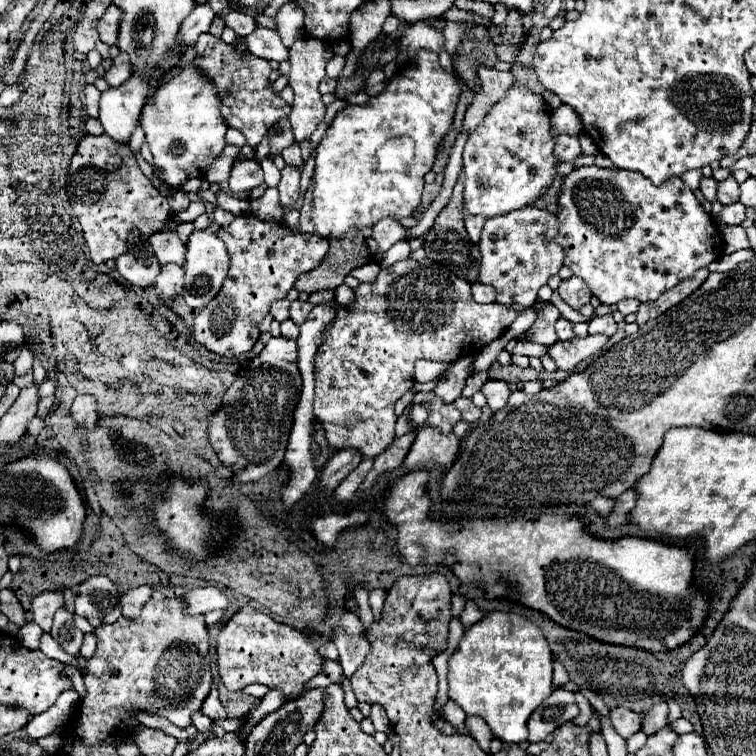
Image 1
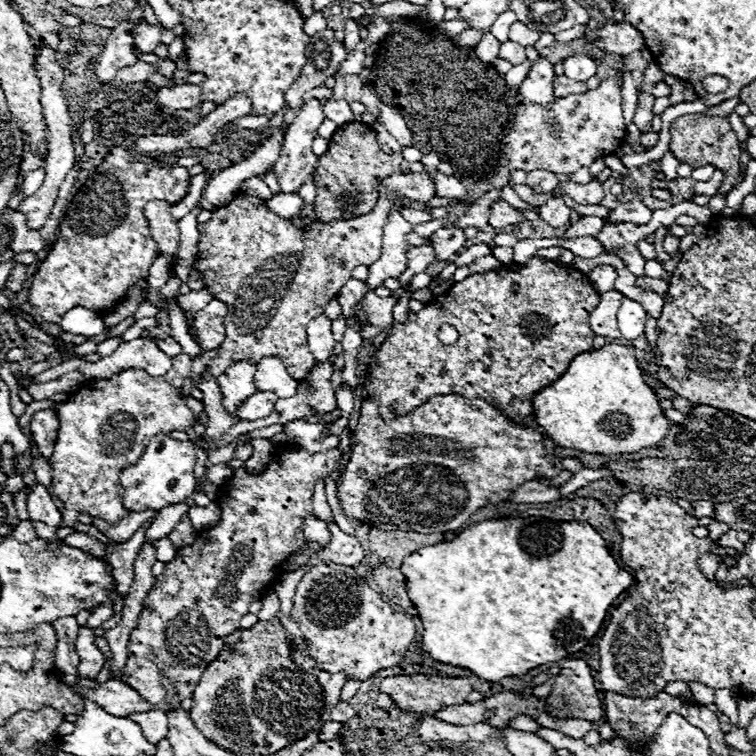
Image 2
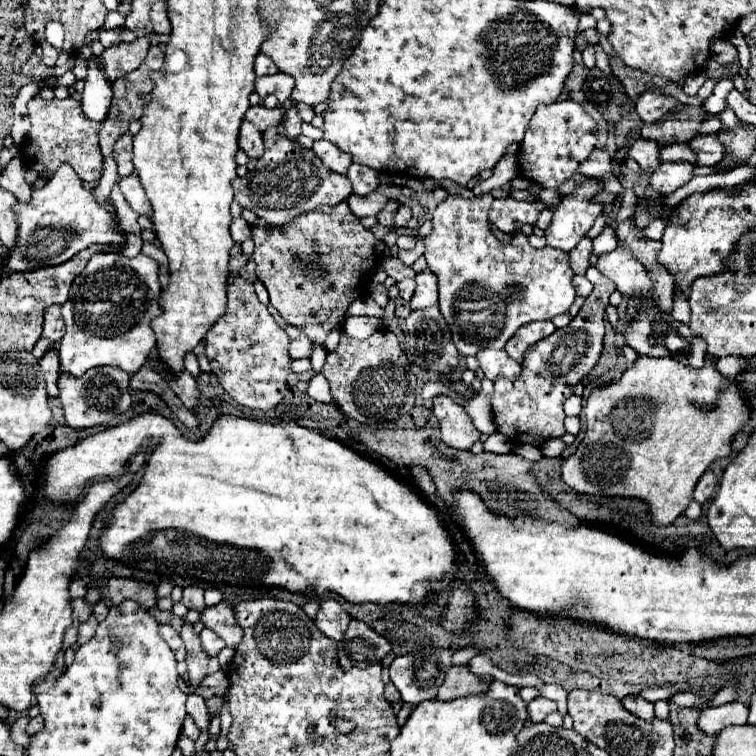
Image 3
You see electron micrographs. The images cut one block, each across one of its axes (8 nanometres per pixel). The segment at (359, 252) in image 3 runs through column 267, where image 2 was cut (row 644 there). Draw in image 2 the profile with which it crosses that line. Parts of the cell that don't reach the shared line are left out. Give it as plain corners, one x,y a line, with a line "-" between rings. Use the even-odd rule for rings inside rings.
260,620
248,630
232,632
218,658
204,670
196,690
190,720
202,734
224,750
236,754
274,754
310,732
322,714
322,694
316,676
290,660
290,644
278,620

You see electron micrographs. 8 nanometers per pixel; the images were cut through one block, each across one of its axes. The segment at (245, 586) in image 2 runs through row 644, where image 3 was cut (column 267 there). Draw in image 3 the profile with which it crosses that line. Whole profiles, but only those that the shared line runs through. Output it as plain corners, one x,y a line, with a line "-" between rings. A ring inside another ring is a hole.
282,124
266,130
262,138
266,152
258,160
256,170
232,182
234,200
242,208
252,210
258,218
264,218
272,226
286,224
304,212
316,210
318,206
336,206
352,194
350,180
342,174
326,170
326,166
322,166
322,160
312,150
306,150
296,140
286,138

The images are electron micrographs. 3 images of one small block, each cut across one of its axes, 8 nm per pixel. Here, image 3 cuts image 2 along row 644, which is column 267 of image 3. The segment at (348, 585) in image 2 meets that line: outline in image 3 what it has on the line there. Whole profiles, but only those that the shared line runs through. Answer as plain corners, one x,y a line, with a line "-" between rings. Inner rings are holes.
236,276
228,284
228,310
206,336
206,358
220,386
242,406
270,410
280,404
288,386
288,338
258,300
254,286

